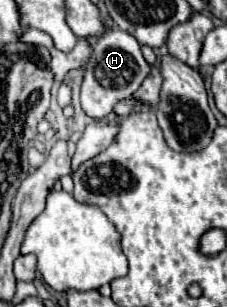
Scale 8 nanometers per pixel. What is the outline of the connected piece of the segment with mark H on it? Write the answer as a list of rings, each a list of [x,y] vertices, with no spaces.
[[[121,29],[107,31],[93,43],[93,51],[87,61],[85,77],[81,83],[81,107],[87,115],[95,119],[105,119],[113,113],[113,107],[119,101],[131,97],[141,87],[149,73],[151,65],[145,61],[139,41],[131,33],[125,33]]]

